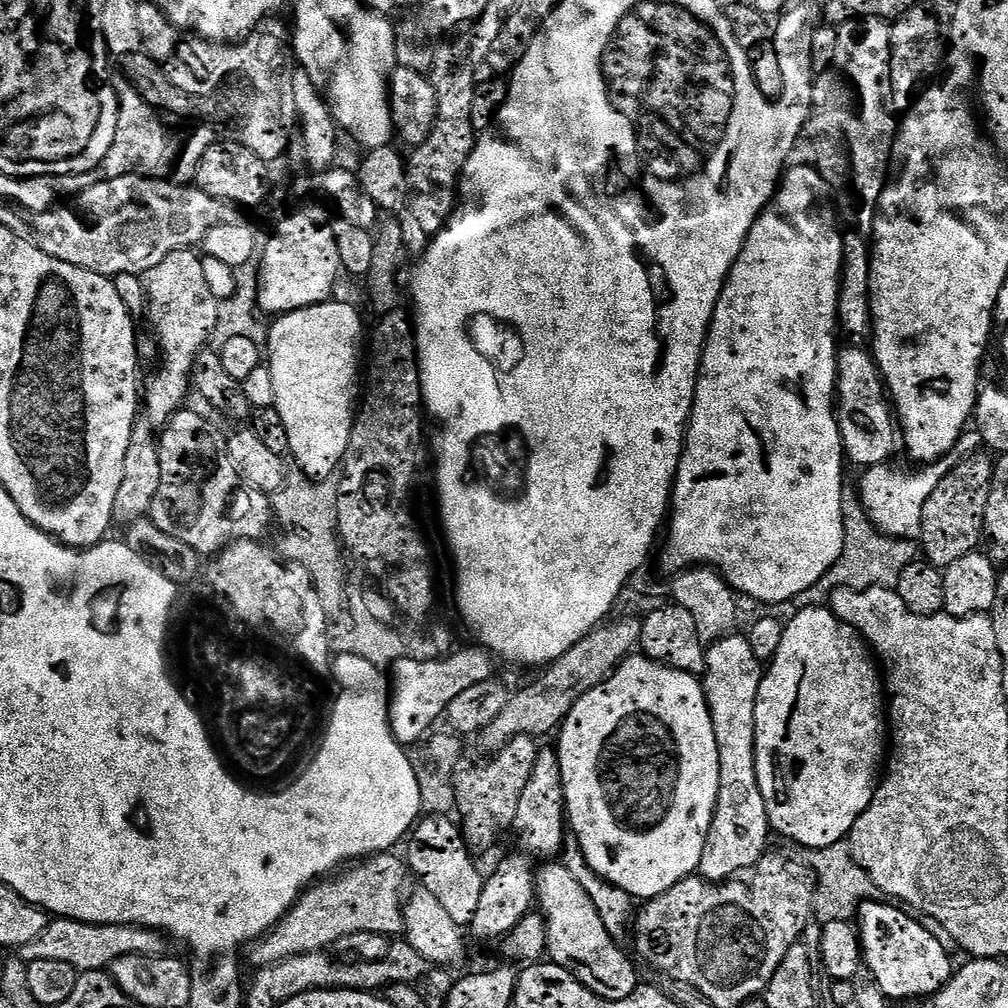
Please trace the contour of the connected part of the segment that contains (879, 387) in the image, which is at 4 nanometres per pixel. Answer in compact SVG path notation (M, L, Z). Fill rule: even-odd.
M864 346L841 347L836 357L836 390L838 419L844 455L860 470L888 464L891 456L901 451L902 433L889 397L884 378L869 349Z

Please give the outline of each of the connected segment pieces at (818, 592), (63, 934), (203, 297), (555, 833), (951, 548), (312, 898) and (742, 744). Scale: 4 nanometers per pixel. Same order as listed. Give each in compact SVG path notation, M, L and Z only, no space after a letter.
M845 483L842 490L842 522L844 523L844 549L834 566L810 590L798 598L800 608L824 606L831 601L834 590L839 588L890 588L895 589L902 570L918 559L918 544L915 539L896 539L880 532L868 516L857 485Z
M52 918L49 919L44 934L34 942L23 944L18 949L18 956L27 965L47 961L67 962L76 968L77 973L102 972L111 969L112 963L118 958L126 958L130 954L165 955L164 943L164 933L155 932L152 928L139 928L133 924L87 924L77 920Z
M183 248L174 254L166 254L166 258L162 258L162 262L158 262L158 266L154 266L150 270L146 270L144 272L142 279L144 282L144 293L148 299L148 303L146 305L146 317L148 316L149 322L152 323L152 328L156 331L156 340L160 343L160 369L158 369L157 372L149 378L149 380L147 377L146 383L143 385L142 408L146 413L148 423L152 425L153 429L160 430L172 421L172 417L175 416L177 412L181 411L181 409L185 407L184 399L187 398L188 392L190 396L190 389L192 388L192 371L194 370L194 362L198 358L198 354L202 354L206 351L209 345L211 345L208 343L213 343L214 340L215 326L218 325L218 308L220 301L214 298L214 293L212 293L210 286L206 283L206 273L202 271L201 253L190 248Z
M541 747L537 751L534 774L530 774L530 782L526 782L526 790L522 790L522 799L518 801L514 832L520 835L525 850L532 856L556 858L561 855L566 839L566 809L560 757L555 747Z
M977 454L962 460L946 474L934 489L934 494L926 499L922 508L921 534L918 539L923 559L938 569L946 569L958 558L977 551L984 535L986 504L992 493L992 469L994 460L991 455Z
M387 851L369 856L345 867L339 874L313 884L269 932L247 949L247 963L249 960L256 970L270 967L296 955L331 949L340 939L363 932L399 937L404 930L410 869L401 857L399 860L392 855L396 854Z
M747 635L723 636L707 645L702 683L710 718L714 722L714 738L718 742L720 789L698 869L705 880L723 882L747 873L764 857L769 847L766 798L762 798L756 769L756 703L765 671L765 665L758 654L754 654Z

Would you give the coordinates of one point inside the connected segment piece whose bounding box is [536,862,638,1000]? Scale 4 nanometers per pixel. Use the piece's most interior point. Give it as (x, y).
(577, 941)

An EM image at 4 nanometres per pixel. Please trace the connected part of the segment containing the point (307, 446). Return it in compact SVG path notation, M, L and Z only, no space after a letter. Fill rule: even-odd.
M315 304L302 310L277 315L266 332L266 365L273 374L275 407L290 434L290 456L300 463L299 471L309 480L330 480L343 465L350 442L352 421L357 409L352 395L357 395L362 384L362 352L360 339L365 339L364 320L352 304Z

